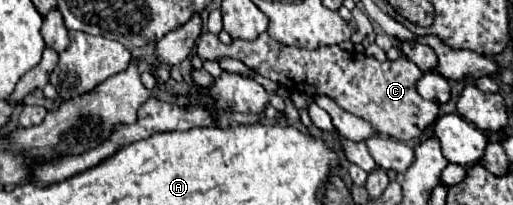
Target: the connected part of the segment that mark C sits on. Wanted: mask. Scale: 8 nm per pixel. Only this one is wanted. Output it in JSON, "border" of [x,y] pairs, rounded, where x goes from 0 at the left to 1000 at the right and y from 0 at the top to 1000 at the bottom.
{"border":[[[398,156],[386,185],[382,263],[394,293],[429,293],[437,273],[460,283],[495,351],[511,361],[515,380],[526,380],[538,410],[554,420],[561,449],[573,449],[577,429],[581,459],[639,468],[667,537],[721,595],[737,654],[784,693],[819,673],[823,644],[854,576],[854,507],[842,488],[827,488],[811,449],[815,332],[803,322],[795,293],[737,302],[725,273],[702,254],[678,254],[663,224],[624,224],[616,244],[596,244],[538,205],[534,185],[522,176],[522,156],[507,166],[503,195],[495,205],[452,195],[448,224],[433,215],[425,176]]]}

